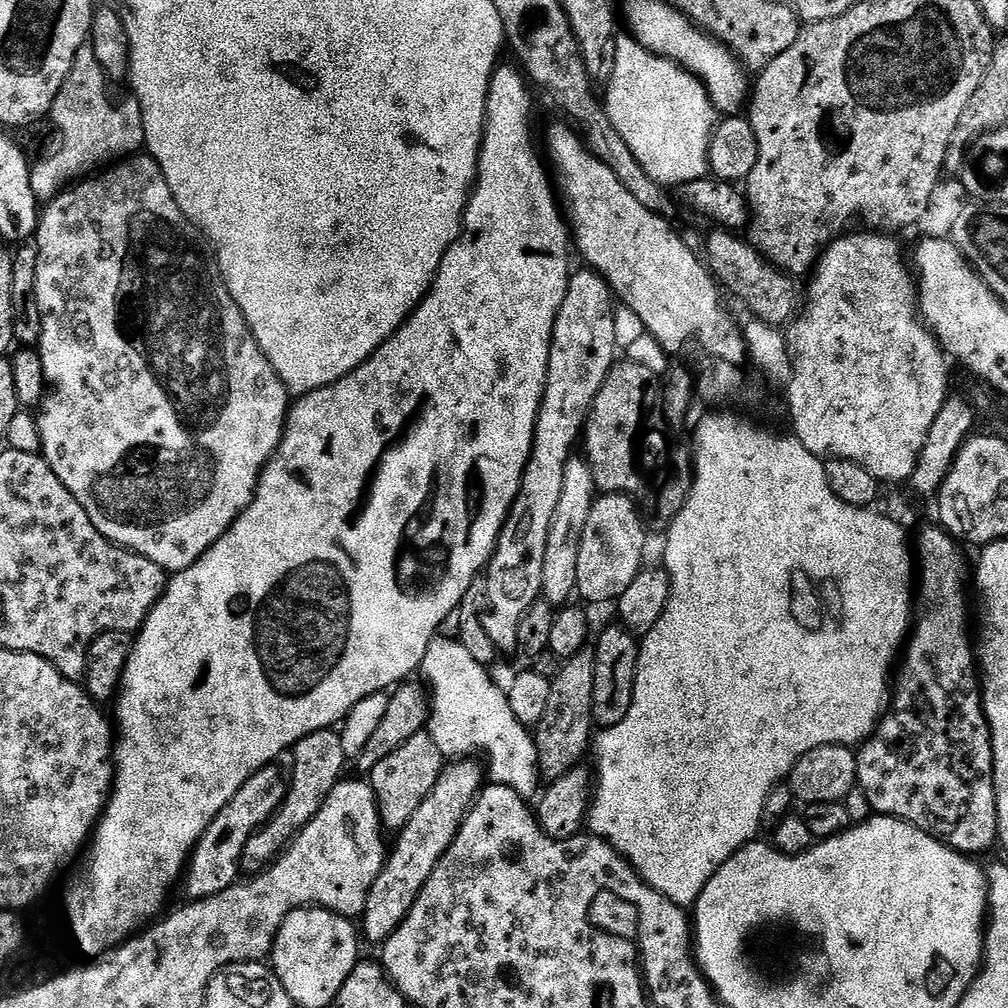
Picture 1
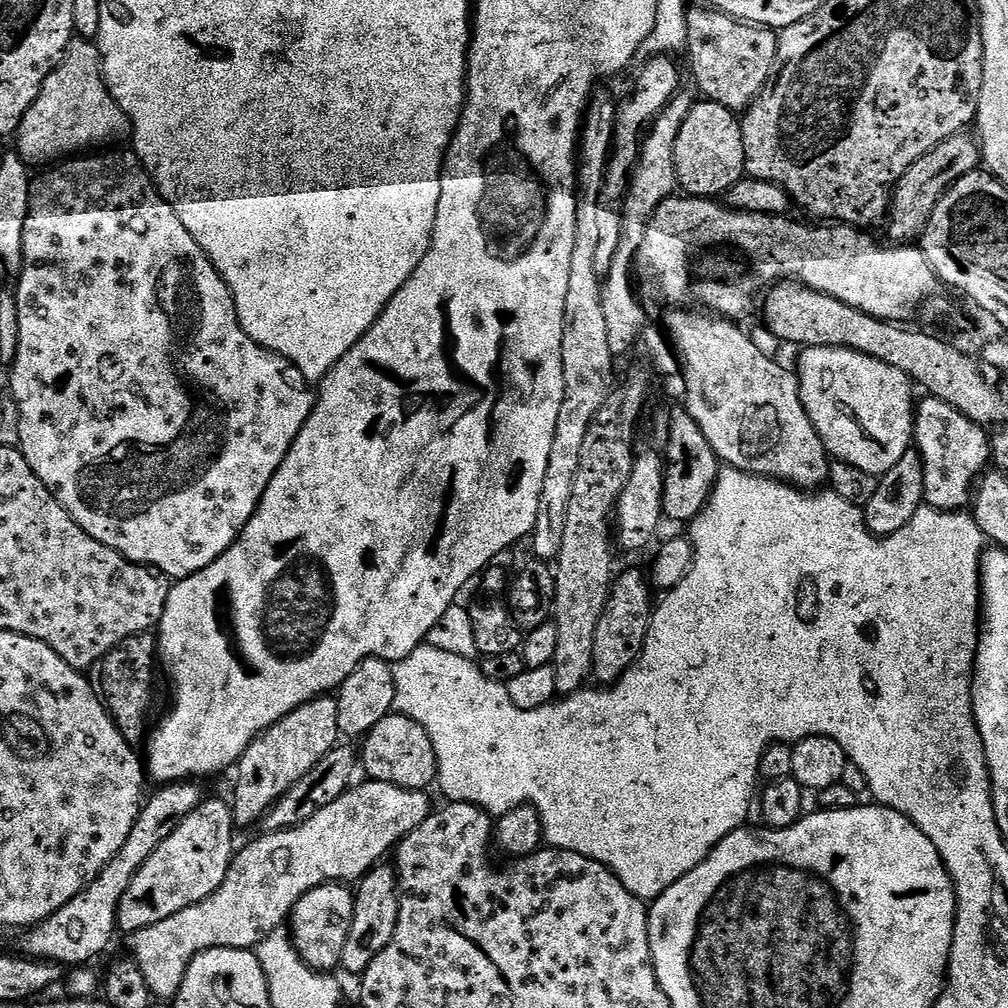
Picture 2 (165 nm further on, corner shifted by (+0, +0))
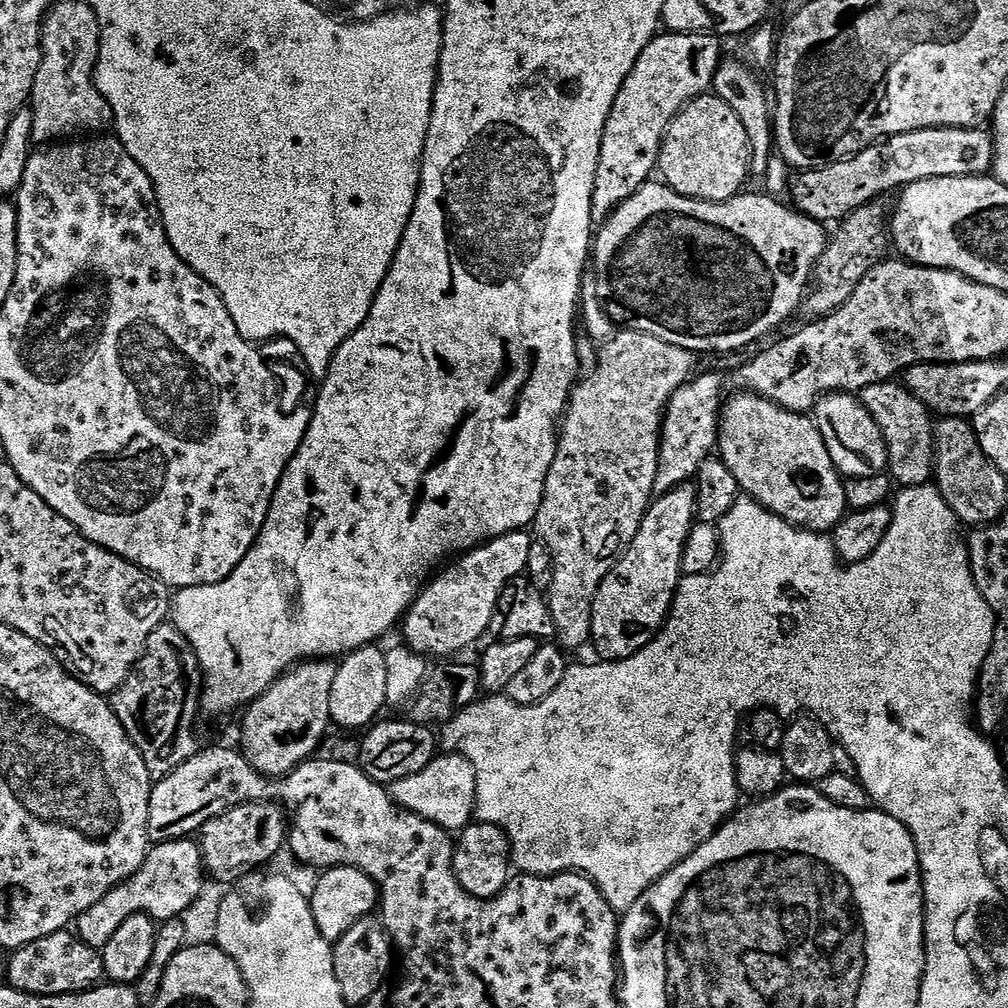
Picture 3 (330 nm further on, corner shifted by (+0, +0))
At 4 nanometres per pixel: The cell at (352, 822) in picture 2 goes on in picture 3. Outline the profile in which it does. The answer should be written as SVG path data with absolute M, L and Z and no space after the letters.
M440 754L418 774L390 785L392 800L406 810L434 822L450 834L459 833L473 823L476 811L476 771L465 756Z

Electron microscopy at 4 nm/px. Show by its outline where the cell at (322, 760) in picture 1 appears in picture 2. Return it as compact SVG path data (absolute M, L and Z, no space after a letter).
M331 695L319 696L298 706L298 710L286 714L286 718L256 736L234 768L236 789L230 795L230 807L235 827L252 828L255 824L257 827L278 798L282 798L298 778L306 778L306 774L310 774L310 770L337 747L339 740L336 739L341 736L338 706Z

